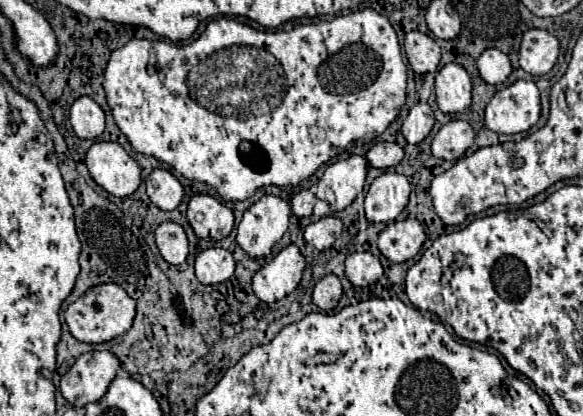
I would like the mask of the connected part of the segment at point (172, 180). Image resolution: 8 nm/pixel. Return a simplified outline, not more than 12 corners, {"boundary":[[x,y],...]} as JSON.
{"boundary":[[153,170],[147,194],[171,212],[183,200],[183,186],[169,170]]}

